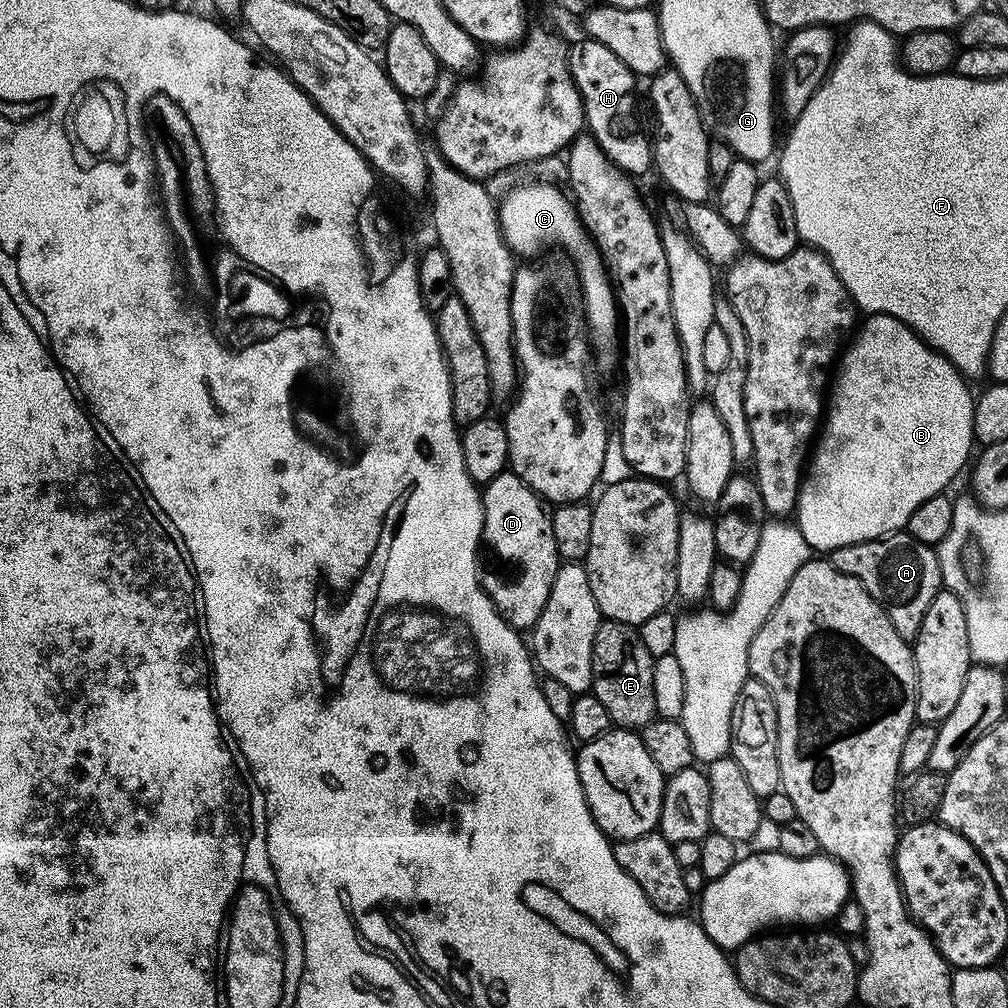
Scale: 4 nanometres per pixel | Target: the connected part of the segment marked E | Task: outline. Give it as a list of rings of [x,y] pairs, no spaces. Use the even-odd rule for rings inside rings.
[[[601,619],[594,634],[590,692],[602,706],[606,706],[606,714],[610,714],[613,725],[621,729],[643,730],[657,719],[653,659],[635,627],[622,621]]]

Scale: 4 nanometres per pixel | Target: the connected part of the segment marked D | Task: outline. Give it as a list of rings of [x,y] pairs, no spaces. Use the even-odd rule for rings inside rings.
[[[510,470],[499,472],[488,484],[483,485],[484,501],[484,535],[486,548],[496,555],[496,565],[479,573],[480,585],[492,600],[496,612],[511,628],[530,630],[538,622],[542,610],[546,606],[546,598],[550,598],[550,586],[554,582],[556,572],[560,569],[562,559],[555,548],[554,533],[551,530],[551,515],[545,501],[522,478],[515,476]]]

